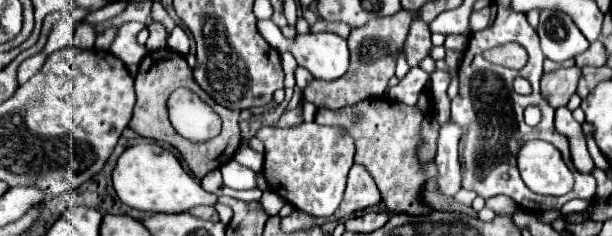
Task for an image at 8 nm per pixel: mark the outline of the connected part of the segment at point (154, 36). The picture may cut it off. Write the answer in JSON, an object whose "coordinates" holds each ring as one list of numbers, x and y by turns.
{"coordinates":[[151,22,149,26,149,40,147,40,147,50,161,50,163,46,167,46,167,30,161,22]]}

